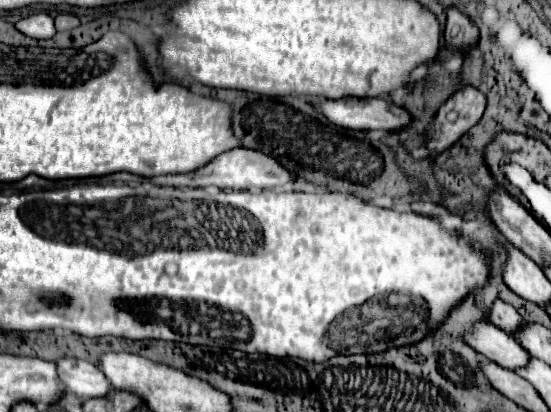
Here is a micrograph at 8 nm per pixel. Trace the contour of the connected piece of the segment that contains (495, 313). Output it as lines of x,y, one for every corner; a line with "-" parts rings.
504,302
494,304
494,308
490,312
490,320
494,326
502,328
508,334
516,334
526,324
526,320
510,304
504,304

